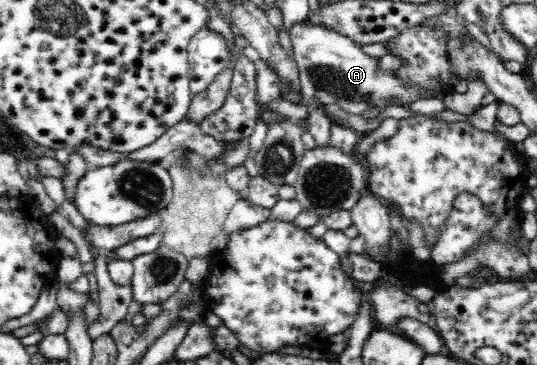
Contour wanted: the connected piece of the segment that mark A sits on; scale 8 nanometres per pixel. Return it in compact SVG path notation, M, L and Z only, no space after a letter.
M314 22L293 24L287 29L291 51L300 71L300 84L305 96L313 95L321 103L337 103L349 113L359 115L371 105L383 103L387 97L398 97L402 101L429 98L425 88L415 88L395 78L391 72L379 70L378 59L368 57L361 51L360 44L350 37L329 30Z

